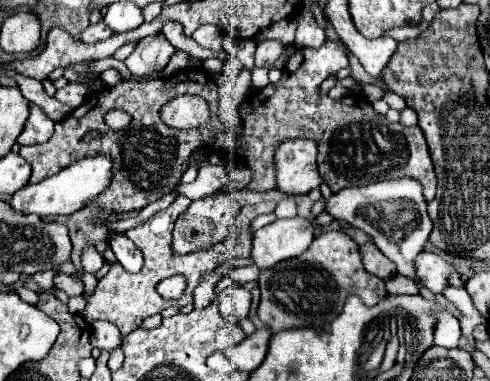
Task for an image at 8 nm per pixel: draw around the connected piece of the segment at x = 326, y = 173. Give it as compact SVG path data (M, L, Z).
M327 40L321 48L303 48L302 54L291 56L283 68L283 78L277 84L269 84L251 94L251 114L243 118L241 134L245 164L255 172L249 190L269 192L275 189L274 151L277 144L287 138L311 138L319 146L319 174L333 192L339 192L345 186L351 188L393 178L415 178L423 184L423 198L431 202L435 196L433 162L419 126L407 128L399 122L389 124L385 116L373 110L367 98L343 96L333 100L317 94L317 88L325 78L348 66L345 44L341 40Z

